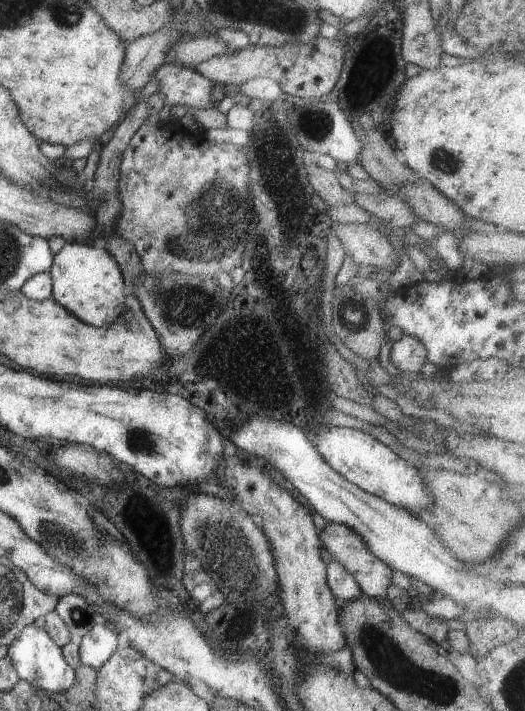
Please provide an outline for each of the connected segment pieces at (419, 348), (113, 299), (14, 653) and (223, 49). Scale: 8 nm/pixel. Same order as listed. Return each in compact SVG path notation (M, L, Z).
M403 335L400 340L392 344L390 360L398 370L403 373L420 374L420 370L427 362L427 351L418 338L411 335Z
M76 242L65 243L48 271L52 278L52 297L81 322L101 328L112 325L123 312L126 287L116 260L103 246Z
M40 621L28 624L8 646L8 658L20 680L32 684L34 688L51 694L67 692L75 683L76 669L66 664L61 648L54 643Z
M216 35L210 36L210 38L178 42L174 48L170 48L170 52L166 54L164 62L180 66L180 68L194 70L196 64L202 64L202 62L206 62L211 57L228 56L233 52L228 48L228 44Z

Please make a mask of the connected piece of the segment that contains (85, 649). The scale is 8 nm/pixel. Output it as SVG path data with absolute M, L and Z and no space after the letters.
M105 621L92 626L92 631L84 634L79 642L81 665L100 669L116 652L118 635L117 631Z

